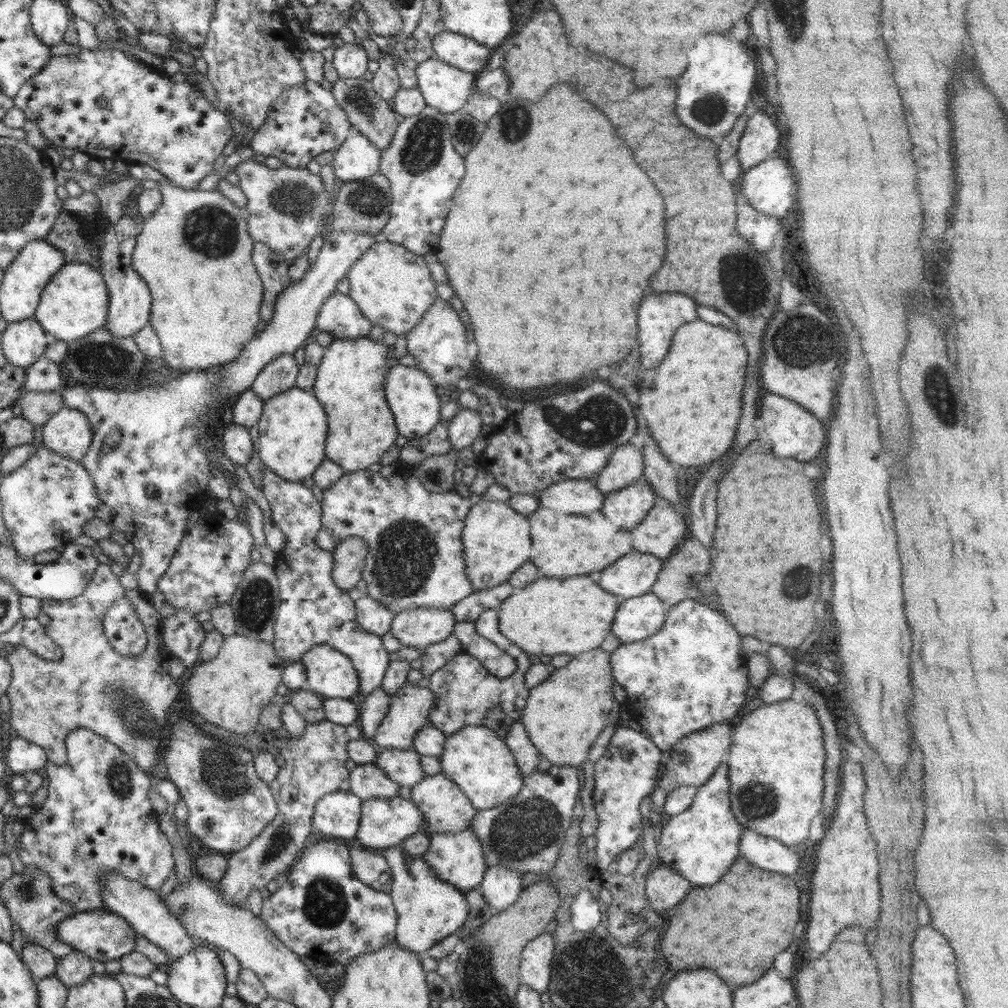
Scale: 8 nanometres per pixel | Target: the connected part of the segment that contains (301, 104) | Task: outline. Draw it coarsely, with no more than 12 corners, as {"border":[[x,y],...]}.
{"border":[[317,80],[282,91],[249,142],[306,168],[351,124]]}

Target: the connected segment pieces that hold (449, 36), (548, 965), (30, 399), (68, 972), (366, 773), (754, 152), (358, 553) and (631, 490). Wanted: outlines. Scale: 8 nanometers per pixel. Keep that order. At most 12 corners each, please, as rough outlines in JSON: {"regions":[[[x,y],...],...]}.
{"regions":[[[447,29],[434,36],[436,59],[475,74],[493,48]],[[544,932],[524,948],[521,984],[546,992],[554,936]],[[60,389],[26,392],[22,417],[43,425],[63,407]],[[72,950],[57,960],[55,974],[68,989],[93,974],[95,961]],[[375,763],[356,765],[349,792],[363,801],[392,798],[400,784]],[[776,117],[748,119],[736,153],[743,170],[776,155]],[[361,537],[339,541],[332,578],[350,591],[362,580],[368,545]],[[646,479],[606,495],[601,512],[630,531],[658,496]]]}

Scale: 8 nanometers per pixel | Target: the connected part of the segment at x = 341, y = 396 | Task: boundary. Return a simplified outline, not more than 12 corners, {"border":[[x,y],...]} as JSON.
{"border":[[335,339],[313,394],[326,459],[374,469],[399,432],[383,386],[390,346]]}

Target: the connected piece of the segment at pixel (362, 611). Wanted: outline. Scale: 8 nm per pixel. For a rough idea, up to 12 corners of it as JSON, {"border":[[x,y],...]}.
{"border":[[374,599],[355,601],[357,623],[384,636],[395,613]]}

